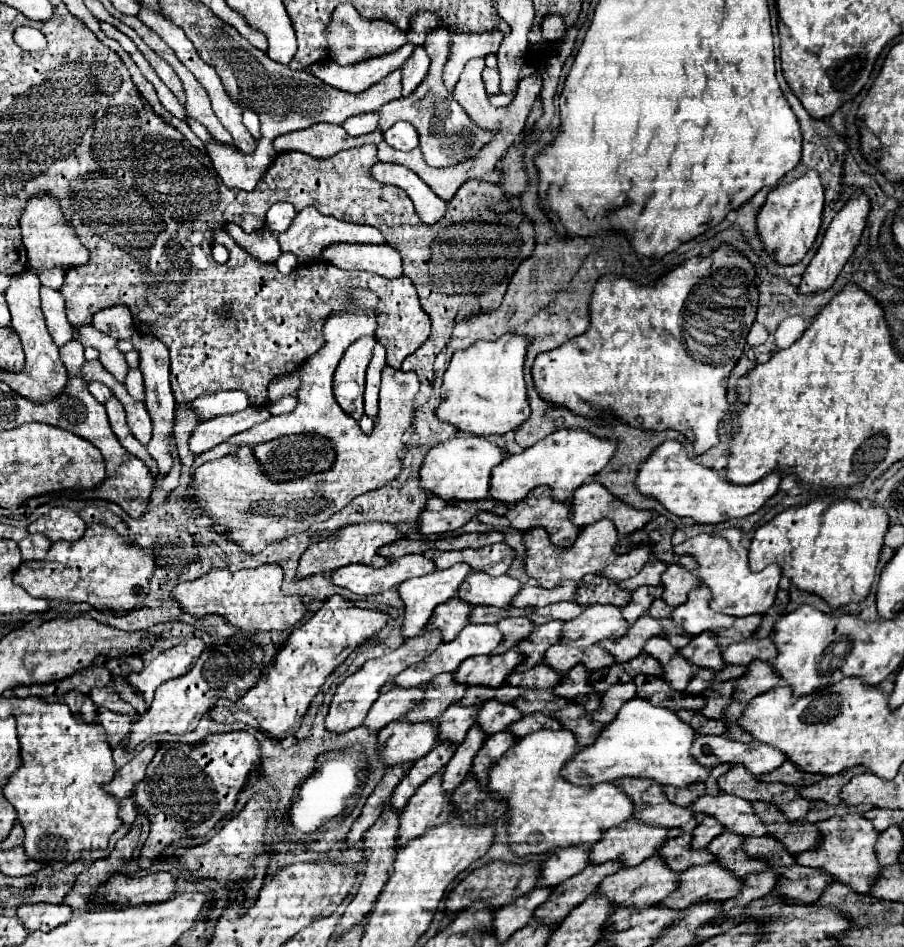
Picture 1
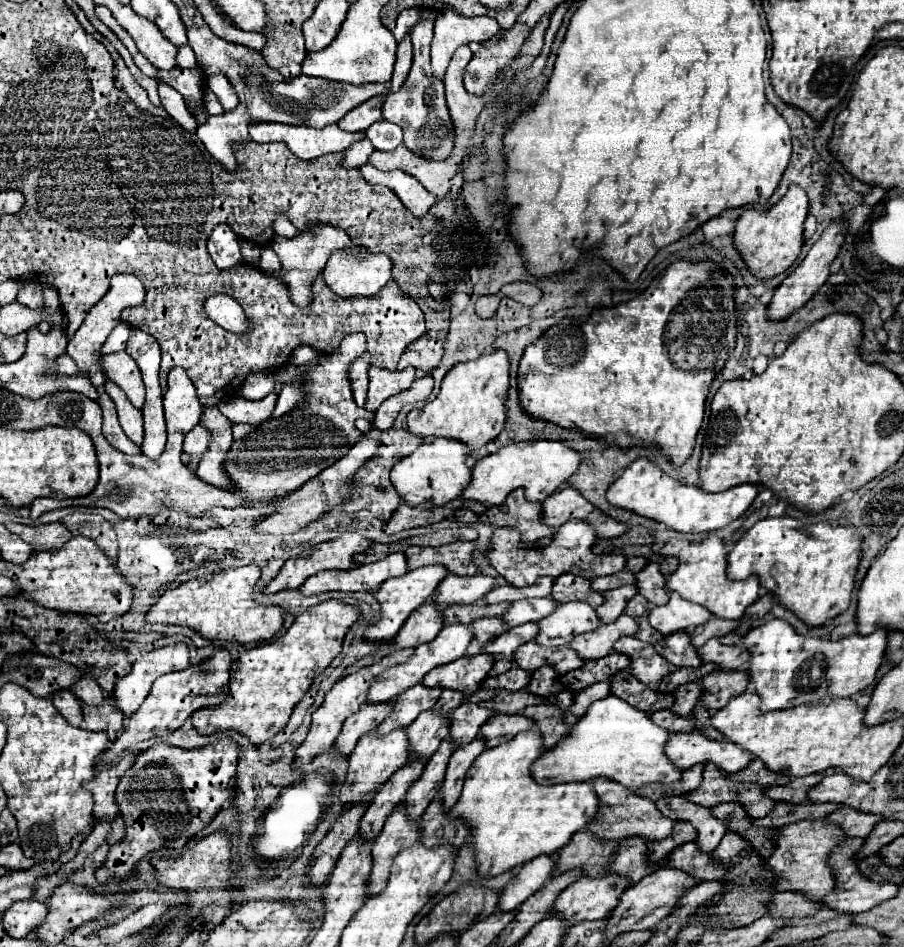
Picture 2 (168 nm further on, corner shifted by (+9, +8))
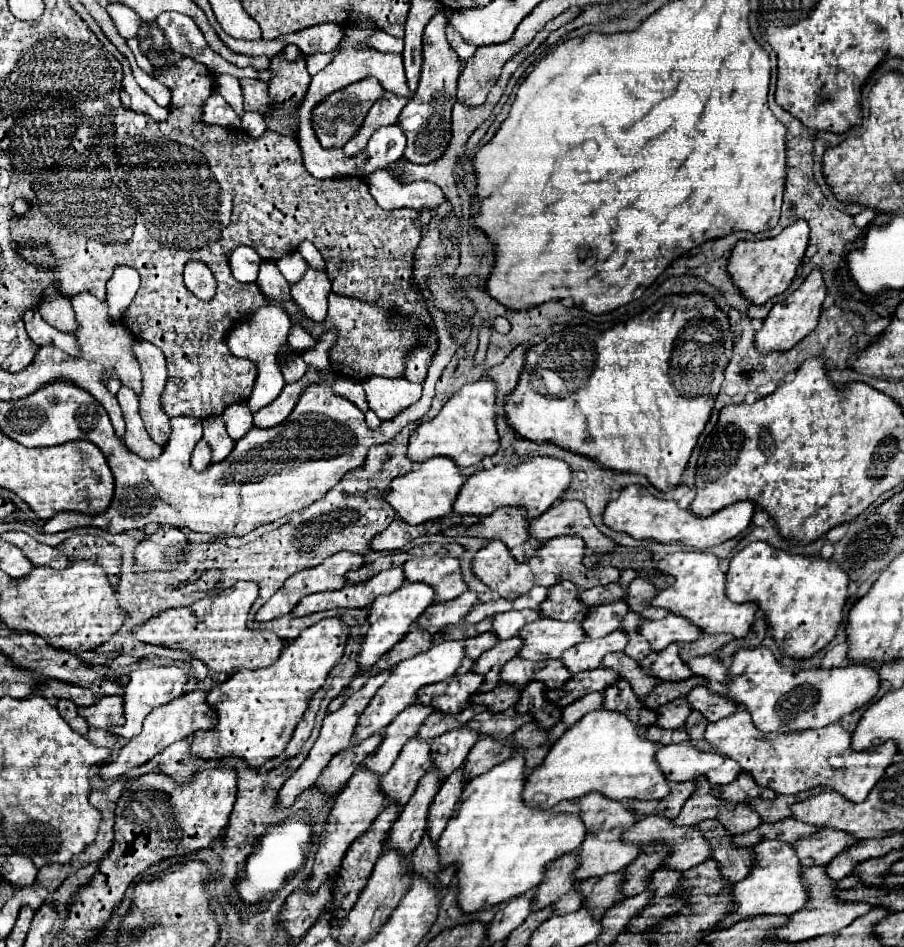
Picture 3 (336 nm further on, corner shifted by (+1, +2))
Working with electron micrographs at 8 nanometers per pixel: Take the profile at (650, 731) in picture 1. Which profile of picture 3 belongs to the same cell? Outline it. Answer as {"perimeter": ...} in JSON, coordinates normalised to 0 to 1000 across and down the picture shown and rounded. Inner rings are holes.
{"perimeter":[[[670,748],[657,750],[631,767],[631,771],[613,784],[613,790],[608,790],[608,798],[602,807],[584,817],[577,841],[582,849],[597,853],[611,853],[619,845],[644,843],[657,834],[677,845],[735,843],[741,836],[741,828],[728,811],[728,790],[732,790],[732,786],[706,777],[706,767],[688,752]]]}

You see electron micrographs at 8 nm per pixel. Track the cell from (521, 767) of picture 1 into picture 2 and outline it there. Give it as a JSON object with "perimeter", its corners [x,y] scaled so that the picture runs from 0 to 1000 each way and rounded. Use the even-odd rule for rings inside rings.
{"perimeter":[[[582,771],[571,775],[564,784],[558,784],[549,790],[538,790],[520,809],[511,838],[498,860],[507,860],[509,864],[515,864],[520,868],[520,874],[524,876],[522,883],[522,895],[527,906],[527,921],[533,927],[546,927],[551,923],[562,921],[569,914],[577,914],[586,910],[588,906],[595,906],[600,902],[613,902],[617,900],[635,879],[646,876],[650,868],[662,857],[662,841],[655,834],[655,826],[631,826],[631,828],[613,828],[613,830],[600,830],[588,824],[586,809],[588,805],[602,794],[600,790],[600,777],[591,771]]]}

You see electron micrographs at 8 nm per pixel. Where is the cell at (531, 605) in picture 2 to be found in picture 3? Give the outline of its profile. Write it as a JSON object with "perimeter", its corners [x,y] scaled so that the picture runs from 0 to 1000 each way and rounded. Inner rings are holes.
{"perimeter":[[[564,644],[558,648],[546,650],[546,661],[544,667],[553,674],[553,676],[562,676],[566,672],[573,672],[573,667],[584,659],[595,655],[600,648],[597,644]]]}

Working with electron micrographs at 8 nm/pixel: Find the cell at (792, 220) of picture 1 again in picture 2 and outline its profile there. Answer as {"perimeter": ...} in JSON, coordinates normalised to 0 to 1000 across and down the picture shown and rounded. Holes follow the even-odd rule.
{"perimeter":[[[878,194],[856,220],[847,224],[823,222],[812,241],[812,260],[816,262],[827,287],[832,287],[838,296],[852,296],[869,287],[885,268],[889,256],[887,239],[892,228],[894,228],[894,207],[885,196]]]}

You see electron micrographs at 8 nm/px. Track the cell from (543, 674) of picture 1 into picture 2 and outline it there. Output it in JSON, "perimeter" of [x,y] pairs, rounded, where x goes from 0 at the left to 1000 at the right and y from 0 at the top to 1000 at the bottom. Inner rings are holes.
{"perimeter":[[[569,703],[560,712],[553,712],[553,714],[546,714],[546,716],[538,716],[533,720],[533,727],[540,727],[540,729],[558,729],[560,727],[564,731],[571,731],[571,729],[580,729],[584,718],[586,718],[586,710],[580,710],[577,705]]]}

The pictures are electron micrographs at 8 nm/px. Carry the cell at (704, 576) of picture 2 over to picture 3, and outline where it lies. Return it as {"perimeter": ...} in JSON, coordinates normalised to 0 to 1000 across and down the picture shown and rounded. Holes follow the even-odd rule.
{"perimeter":[[[746,583],[730,591],[728,602],[735,606],[743,606],[748,615],[730,625],[721,636],[730,642],[739,642],[741,646],[750,646],[759,650],[763,657],[772,659],[783,669],[810,669],[814,674],[823,674],[836,653],[838,638],[825,636],[814,638],[803,629],[803,604],[796,600],[796,589],[788,583]]]}

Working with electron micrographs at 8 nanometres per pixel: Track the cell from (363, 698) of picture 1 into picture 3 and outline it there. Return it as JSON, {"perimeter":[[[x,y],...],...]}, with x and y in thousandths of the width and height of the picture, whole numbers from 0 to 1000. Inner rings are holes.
{"perimeter":[[[425,707],[425,710],[420,710],[420,712],[409,714],[407,720],[405,720],[394,733],[389,733],[387,737],[383,737],[383,741],[376,746],[376,750],[365,752],[365,754],[358,758],[358,765],[356,765],[356,769],[354,769],[354,777],[352,777],[350,786],[345,788],[343,796],[341,796],[338,803],[332,807],[332,811],[314,826],[314,832],[310,834],[310,847],[314,849],[314,853],[321,851],[334,834],[338,834],[338,832],[343,832],[343,830],[350,828],[352,819],[354,819],[356,813],[363,809],[363,805],[367,803],[369,796],[383,792],[383,790],[389,786],[389,777],[392,777],[392,771],[394,771],[394,765],[396,765],[398,754],[403,752],[403,748],[409,743],[409,739],[412,739],[412,735],[416,733],[416,729],[427,720],[427,716],[429,716],[431,712],[434,712],[434,707]]]}

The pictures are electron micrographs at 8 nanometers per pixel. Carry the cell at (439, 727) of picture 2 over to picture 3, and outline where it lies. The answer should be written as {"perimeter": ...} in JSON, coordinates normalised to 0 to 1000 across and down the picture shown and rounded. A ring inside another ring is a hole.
{"perimeter":[[[458,777],[438,800],[436,809],[429,817],[423,819],[423,834],[429,838],[431,845],[438,845],[447,851],[454,841],[458,838],[465,822],[478,811],[478,794],[476,784]]]}

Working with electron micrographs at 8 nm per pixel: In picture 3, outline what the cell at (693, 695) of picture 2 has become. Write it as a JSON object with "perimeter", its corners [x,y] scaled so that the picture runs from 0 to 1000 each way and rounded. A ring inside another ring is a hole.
{"perimeter":[[[757,735],[726,748],[730,758],[726,765],[732,765],[732,769],[754,769],[759,765],[759,758],[763,756],[765,748]]]}

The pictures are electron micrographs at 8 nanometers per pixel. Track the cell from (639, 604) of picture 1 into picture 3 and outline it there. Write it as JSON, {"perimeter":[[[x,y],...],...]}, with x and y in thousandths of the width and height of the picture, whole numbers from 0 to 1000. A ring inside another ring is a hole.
{"perimeter":[[[679,634],[666,640],[659,640],[657,646],[653,646],[653,655],[646,655],[644,661],[648,663],[648,669],[653,674],[666,674],[679,663],[686,663],[688,653],[695,648],[695,638],[692,634]]]}

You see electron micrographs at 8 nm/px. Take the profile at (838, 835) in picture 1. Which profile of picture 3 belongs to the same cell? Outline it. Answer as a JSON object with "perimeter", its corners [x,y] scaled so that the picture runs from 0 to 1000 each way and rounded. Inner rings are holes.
{"perimeter":[[[843,887],[834,893],[834,900],[836,900],[836,917],[823,929],[812,933],[810,944],[812,944],[814,957],[810,959],[810,967],[799,971],[794,980],[805,980],[823,969],[838,967],[838,965],[872,965],[874,967],[894,955],[896,942],[887,929],[889,914],[885,912],[876,891],[863,889],[863,887]]]}

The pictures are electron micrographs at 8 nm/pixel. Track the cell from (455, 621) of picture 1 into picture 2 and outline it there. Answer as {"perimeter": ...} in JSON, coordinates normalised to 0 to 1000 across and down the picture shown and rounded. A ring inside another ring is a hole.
{"perimeter":[[[467,638],[462,644],[458,644],[458,648],[454,648],[445,665],[427,680],[436,682],[436,686],[460,684],[465,680],[480,676],[487,665],[489,665],[489,650],[487,650],[485,640]]]}

